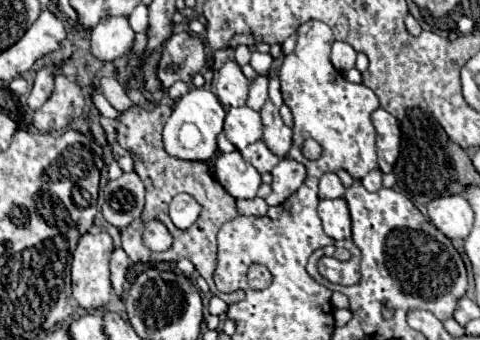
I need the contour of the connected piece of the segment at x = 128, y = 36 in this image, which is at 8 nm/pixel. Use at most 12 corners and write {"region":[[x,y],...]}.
{"region":[[123,17],[91,29],[91,53],[107,63],[129,53],[135,33]]}

